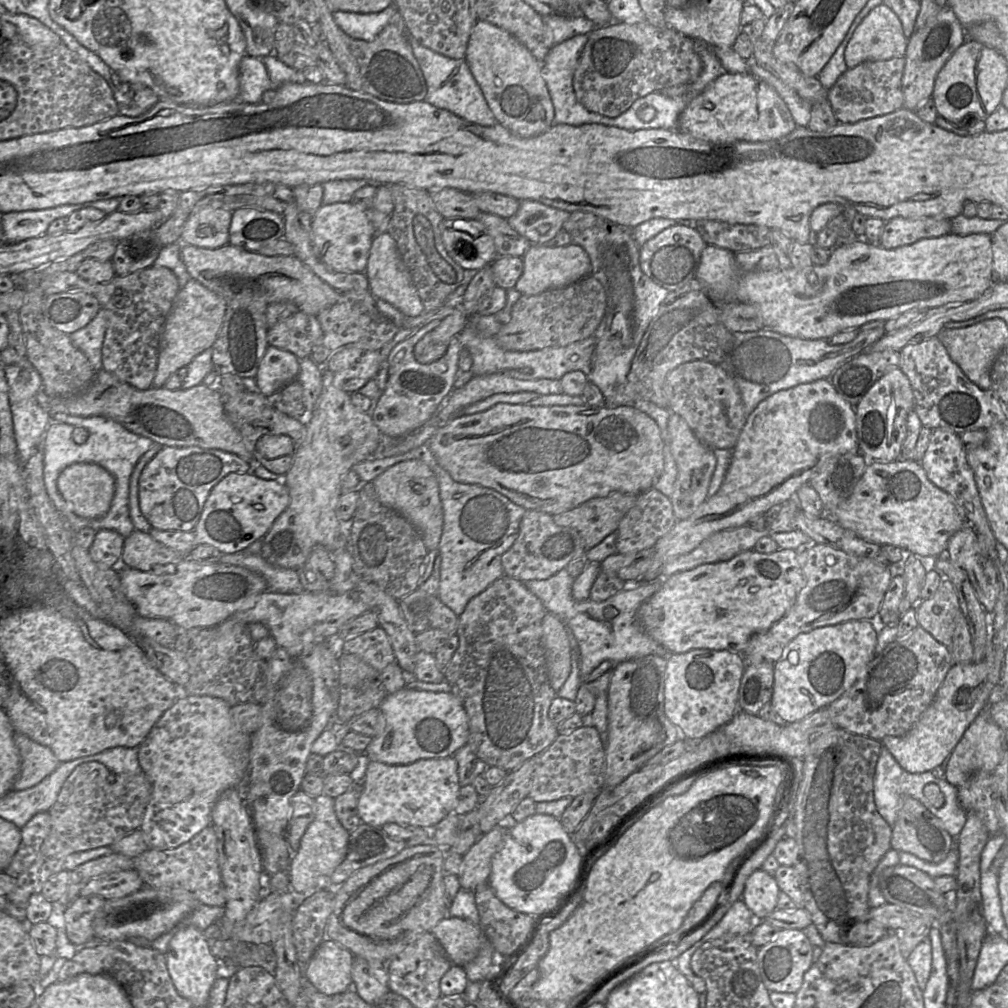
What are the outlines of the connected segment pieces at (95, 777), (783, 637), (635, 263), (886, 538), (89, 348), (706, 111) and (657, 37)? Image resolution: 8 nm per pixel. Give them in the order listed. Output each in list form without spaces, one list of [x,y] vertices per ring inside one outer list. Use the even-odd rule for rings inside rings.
[[[88,762],[78,766],[63,784],[57,801],[50,809],[51,830],[45,838],[36,860],[16,878],[15,888],[6,897],[5,911],[21,922],[25,922],[30,896],[40,893],[45,882],[64,870],[66,858],[76,852],[111,846],[123,836],[140,828],[146,807],[152,794],[152,784],[143,773],[116,774],[99,762]]]
[[[810,544],[796,550],[805,585],[795,604],[779,621],[749,639],[743,652],[745,668],[763,662],[776,663],[785,647],[801,633],[850,620],[877,620],[881,603],[894,576],[892,565],[853,556],[826,544]]]
[[[653,218],[638,226],[628,229],[617,224],[599,225],[581,232],[569,233],[571,244],[581,246],[588,254],[592,270],[591,277],[597,279],[606,293],[606,310],[596,331],[588,338],[563,347],[546,347],[531,351],[507,351],[498,346],[495,336],[503,324],[509,322],[512,308],[521,297],[515,288],[507,289],[505,307],[495,315],[474,314],[467,318],[464,329],[457,335],[461,346],[469,350],[472,356],[471,371],[474,376],[503,373],[513,369],[530,368],[533,380],[560,380],[571,371],[583,372],[588,381],[595,384],[605,398],[605,403],[611,407],[634,407],[649,415],[658,425],[664,443],[669,443],[668,422],[670,410],[640,399],[627,383],[627,375],[631,368],[633,357],[649,324],[657,315],[658,310],[671,292],[656,284],[641,270],[639,263],[639,248],[649,239],[664,230],[684,225],[695,228],[696,220],[672,220]]]
[[[915,460],[869,462],[850,497],[832,517],[842,527],[878,545],[893,545],[916,556],[946,554],[950,538],[967,524],[953,498],[935,486]]]
[[[101,308],[84,328],[69,334],[70,339],[88,359],[93,370],[102,369],[102,346],[107,329],[107,312]]]
[[[724,73],[691,99],[678,119],[678,131],[711,143],[767,142],[780,139],[796,128],[784,100],[764,81],[750,74]]]
[[[647,21],[637,24],[612,22],[604,27],[598,27],[589,34],[575,70],[573,87],[577,100],[589,111],[615,118],[643,96],[692,83],[702,71],[697,42],[672,28],[655,27]]]

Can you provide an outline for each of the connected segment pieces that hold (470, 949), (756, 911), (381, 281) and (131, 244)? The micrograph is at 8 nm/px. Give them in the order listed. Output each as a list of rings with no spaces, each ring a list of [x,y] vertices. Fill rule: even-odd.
[[[450,915],[445,916],[431,932],[451,963],[457,966],[464,966],[473,960],[483,943],[481,924]]]
[[[757,869],[746,880],[741,899],[755,919],[761,919],[777,909],[779,892],[774,874]]]
[[[388,232],[373,239],[364,273],[369,282],[370,292],[376,299],[390,303],[407,318],[418,316],[424,311],[411,274],[398,252],[395,240]]]
[[[154,228],[118,242],[111,259],[116,276],[122,277],[152,267],[162,248]]]

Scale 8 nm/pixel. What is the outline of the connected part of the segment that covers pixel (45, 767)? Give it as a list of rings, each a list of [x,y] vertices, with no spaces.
[[[14,732],[13,739],[21,757],[20,770],[13,783],[14,790],[26,790],[37,785],[59,766],[60,761],[50,748],[19,732]]]

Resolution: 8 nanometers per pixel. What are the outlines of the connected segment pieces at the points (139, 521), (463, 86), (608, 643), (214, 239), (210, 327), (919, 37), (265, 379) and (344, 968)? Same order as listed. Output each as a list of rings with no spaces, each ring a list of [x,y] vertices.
[[[154,445],[137,462],[130,477],[129,514],[136,530],[150,532],[151,525],[143,515],[139,505],[139,480],[146,465],[156,456],[163,446]]]
[[[409,34],[408,38],[425,79],[427,91],[424,101],[474,124],[493,126],[498,123],[465,59],[447,57],[421,45]]]
[[[565,567],[547,579],[530,580],[524,584],[542,602],[547,612],[562,620],[567,627],[567,635],[568,630],[573,633],[578,644],[579,668],[583,679],[589,677],[605,660],[618,664],[652,654],[668,660],[670,651],[650,637],[638,619],[640,606],[663,586],[665,577],[633,585],[630,583],[634,582],[625,582],[621,591],[602,602],[576,600],[572,594],[574,579]]]
[[[210,206],[195,207],[184,224],[180,241],[207,249],[228,245],[232,212]]]
[[[190,281],[180,288],[169,312],[160,338],[158,362],[152,387],[160,388],[178,369],[211,348],[222,326],[228,303],[218,294],[204,287],[198,281]]]
[[[949,6],[943,8],[923,28],[913,33],[908,39],[905,53],[906,64],[902,76],[903,108],[917,111],[925,101],[932,97],[938,73],[955,50],[966,40],[965,29]]]
[[[268,346],[259,364],[255,381],[266,397],[297,378],[299,359],[291,352]]]
[[[325,939],[308,964],[302,966],[302,976],[325,995],[340,994],[353,985],[353,959],[354,955],[349,950]]]

